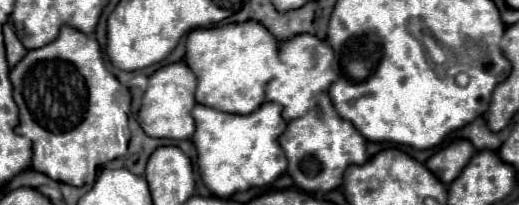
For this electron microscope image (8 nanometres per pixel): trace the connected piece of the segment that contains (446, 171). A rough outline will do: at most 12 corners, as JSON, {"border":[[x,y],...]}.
{"border":[[457,140],[427,160],[443,184],[451,184],[475,154],[469,140]]}

